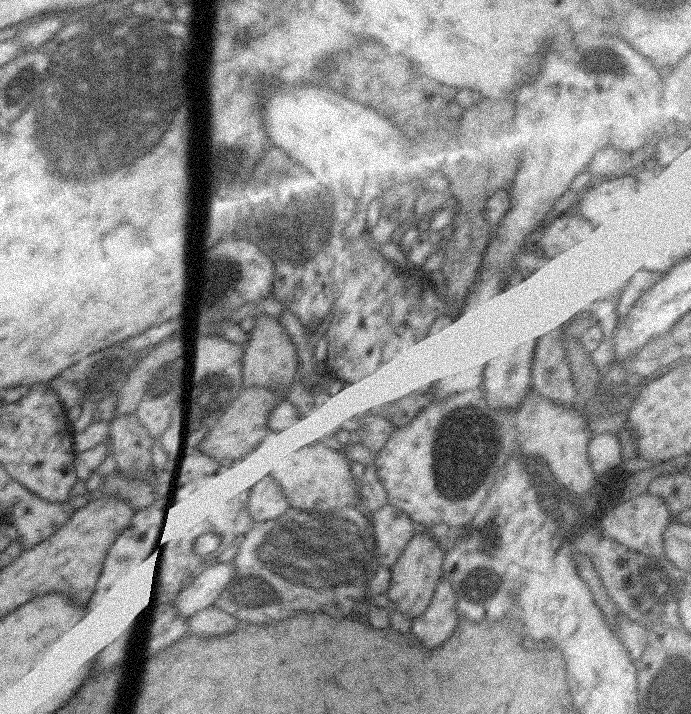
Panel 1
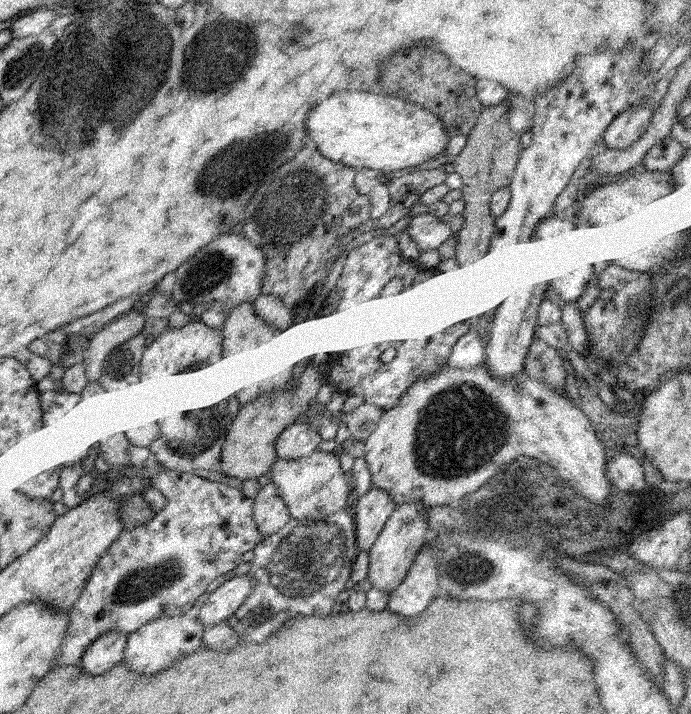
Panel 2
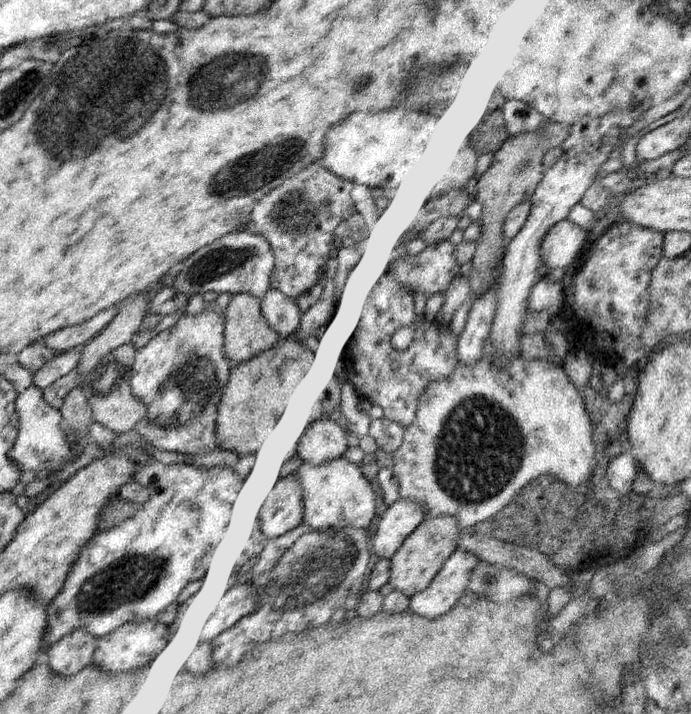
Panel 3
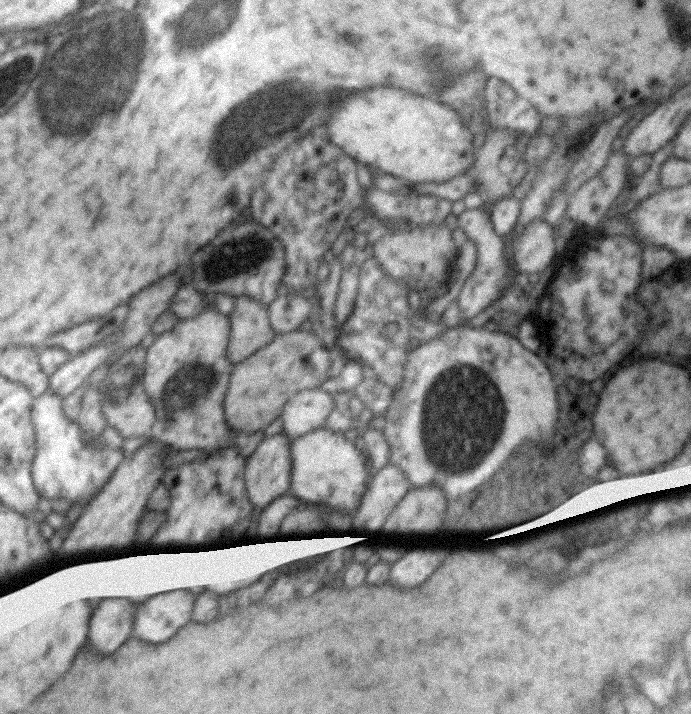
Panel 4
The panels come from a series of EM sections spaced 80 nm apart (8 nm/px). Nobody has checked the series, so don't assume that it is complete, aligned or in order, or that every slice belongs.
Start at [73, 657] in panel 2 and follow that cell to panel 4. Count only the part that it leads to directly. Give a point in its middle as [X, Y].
[208, 510]

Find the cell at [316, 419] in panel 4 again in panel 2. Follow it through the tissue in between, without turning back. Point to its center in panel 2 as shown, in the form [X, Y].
[297, 441]

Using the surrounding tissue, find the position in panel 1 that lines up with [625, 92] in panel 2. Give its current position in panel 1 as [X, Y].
[616, 104]

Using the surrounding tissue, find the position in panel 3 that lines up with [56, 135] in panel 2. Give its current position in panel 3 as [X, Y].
[48, 157]

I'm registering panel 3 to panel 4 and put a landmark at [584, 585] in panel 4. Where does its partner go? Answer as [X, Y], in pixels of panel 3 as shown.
[606, 604]

